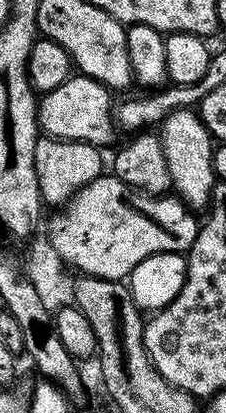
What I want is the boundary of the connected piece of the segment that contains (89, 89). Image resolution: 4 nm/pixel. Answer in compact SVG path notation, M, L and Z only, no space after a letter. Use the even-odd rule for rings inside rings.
M72 74L57 89L46 92L39 99L39 129L44 136L72 143L92 143L102 148L117 134L113 126L112 92L105 85L87 75Z

